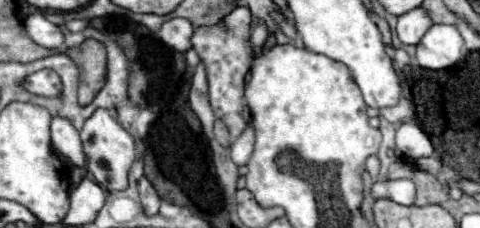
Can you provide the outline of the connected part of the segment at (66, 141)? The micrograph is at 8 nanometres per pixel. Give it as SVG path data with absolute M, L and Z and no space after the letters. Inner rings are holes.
M62 117L52 119L52 145L58 151L58 155L62 159L66 159L70 165L74 165L74 167L84 165L80 133L72 127L72 123L68 119L62 119Z

